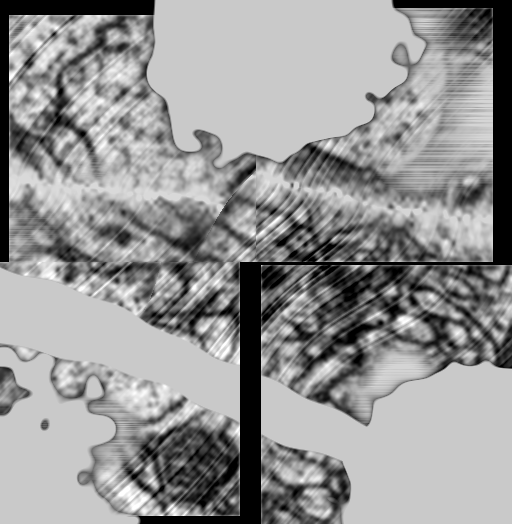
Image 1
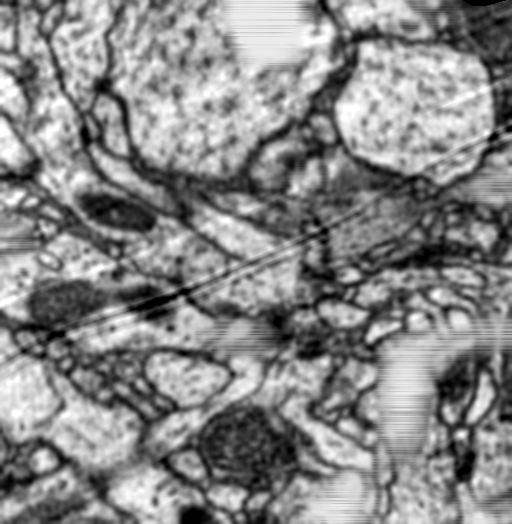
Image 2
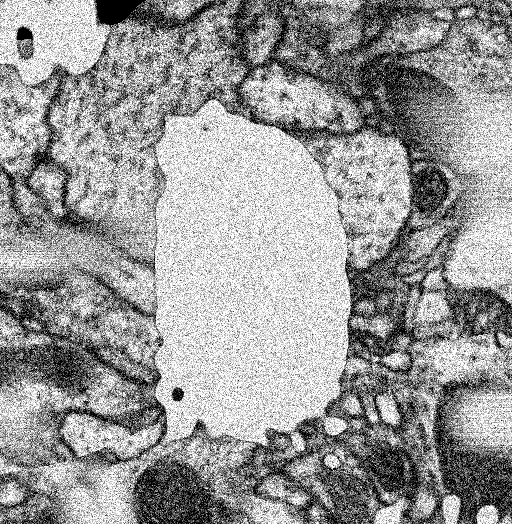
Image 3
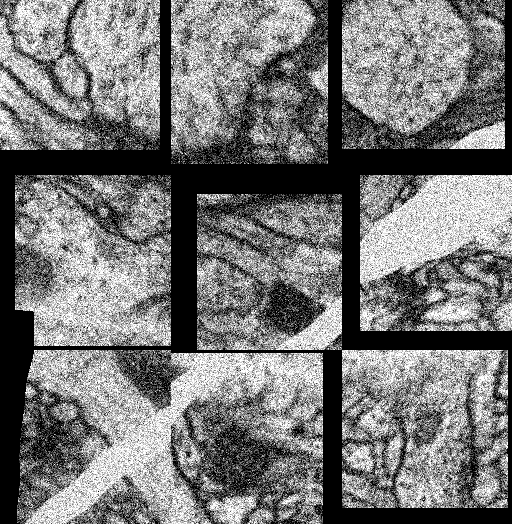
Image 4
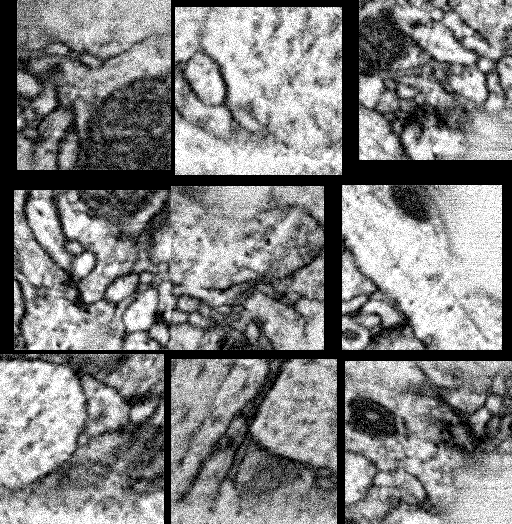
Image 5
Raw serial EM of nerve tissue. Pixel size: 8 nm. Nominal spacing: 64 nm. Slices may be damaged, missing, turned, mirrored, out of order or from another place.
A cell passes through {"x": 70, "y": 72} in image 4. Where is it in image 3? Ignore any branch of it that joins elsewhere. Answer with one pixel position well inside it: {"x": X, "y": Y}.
{"x": 50, "y": 181}

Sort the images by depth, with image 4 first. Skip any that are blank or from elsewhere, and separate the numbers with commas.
4, 5, 1, 2, 3

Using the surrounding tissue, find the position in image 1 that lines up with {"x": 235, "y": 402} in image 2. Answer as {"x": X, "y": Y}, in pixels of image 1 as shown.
{"x": 192, "y": 415}

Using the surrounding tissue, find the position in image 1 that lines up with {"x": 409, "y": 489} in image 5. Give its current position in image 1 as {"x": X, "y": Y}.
{"x": 284, "y": 339}

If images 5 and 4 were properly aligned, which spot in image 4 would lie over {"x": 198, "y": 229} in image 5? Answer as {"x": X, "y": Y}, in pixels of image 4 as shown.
{"x": 93, "y": 244}

